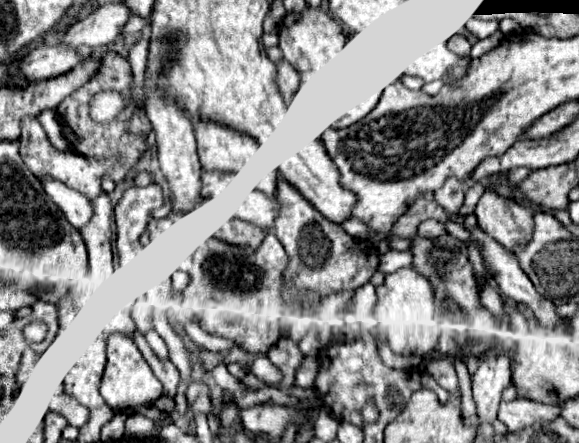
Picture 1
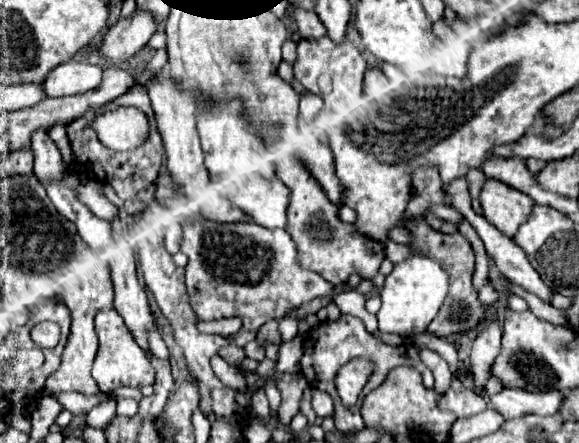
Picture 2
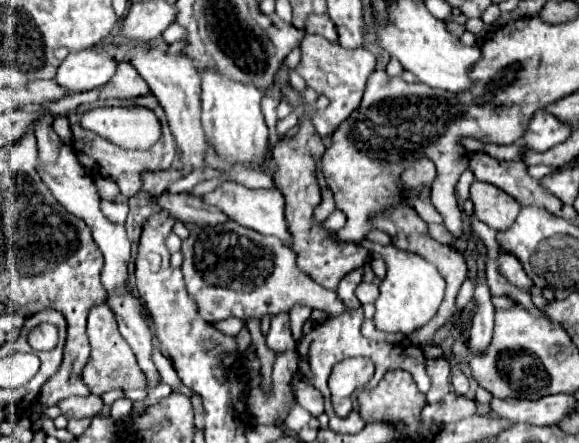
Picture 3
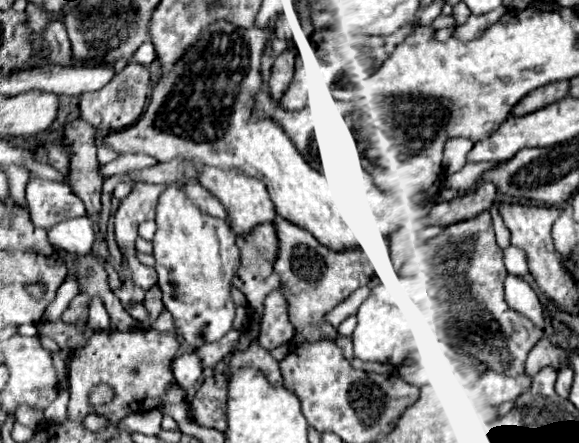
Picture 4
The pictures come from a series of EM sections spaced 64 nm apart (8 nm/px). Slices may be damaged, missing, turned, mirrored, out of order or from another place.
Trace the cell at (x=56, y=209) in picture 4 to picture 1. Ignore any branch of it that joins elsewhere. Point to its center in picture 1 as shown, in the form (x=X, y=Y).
(x=82, y=174)

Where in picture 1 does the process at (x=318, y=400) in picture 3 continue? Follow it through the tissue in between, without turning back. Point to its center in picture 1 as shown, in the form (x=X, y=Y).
(x=352, y=438)

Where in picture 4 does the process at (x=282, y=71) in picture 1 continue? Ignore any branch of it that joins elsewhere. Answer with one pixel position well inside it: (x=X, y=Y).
(x=283, y=69)

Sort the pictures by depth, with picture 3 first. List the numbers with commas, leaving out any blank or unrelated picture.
3, 2, 1, 4

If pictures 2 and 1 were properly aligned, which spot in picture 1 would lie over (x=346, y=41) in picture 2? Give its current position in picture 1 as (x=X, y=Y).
(x=326, y=16)

